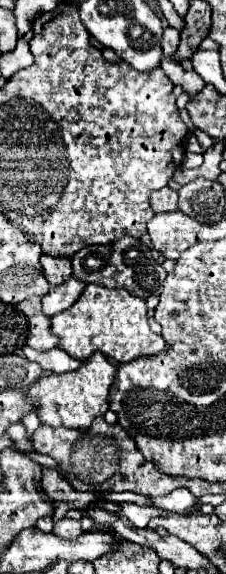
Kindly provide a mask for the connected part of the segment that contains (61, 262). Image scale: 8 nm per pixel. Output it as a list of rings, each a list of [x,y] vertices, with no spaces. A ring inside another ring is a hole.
[[[42,256],[40,258],[44,276],[50,284],[50,288],[56,288],[60,284],[64,284],[70,276],[72,276],[72,268],[70,268],[70,260],[68,258],[54,258],[54,256]]]

